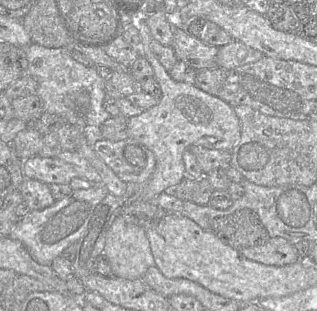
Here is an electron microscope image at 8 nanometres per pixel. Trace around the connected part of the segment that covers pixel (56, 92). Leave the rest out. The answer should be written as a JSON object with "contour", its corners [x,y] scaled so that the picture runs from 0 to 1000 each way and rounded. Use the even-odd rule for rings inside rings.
{"contour":[[[98,135],[79,158],[88,193],[79,235],[117,264],[114,302],[132,322],[136,360],[189,370],[211,395],[256,405],[271,453],[287,466],[325,447],[322,402],[350,370],[325,341],[334,309],[328,254],[312,241],[300,212],[271,212],[243,199],[227,186],[211,151],[155,154]],[[249,289],[271,289],[284,302],[284,350],[268,383],[237,354],[233,299]]]}

